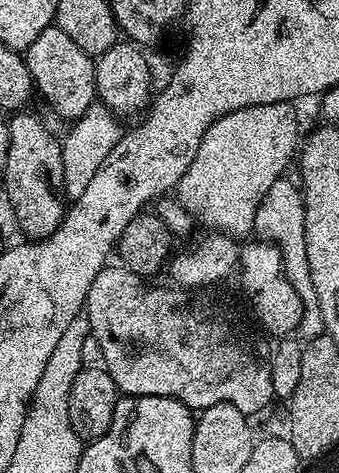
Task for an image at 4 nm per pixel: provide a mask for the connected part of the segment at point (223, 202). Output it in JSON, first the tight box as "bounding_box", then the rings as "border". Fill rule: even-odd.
{"bounding_box":[174,102,298,237],"border":[[[291,102],[254,105],[226,113],[202,137],[198,153],[174,188],[179,199],[197,224],[205,223],[213,232],[241,237],[249,234],[262,197],[270,185],[285,174],[288,162],[298,151],[296,111]]]}

